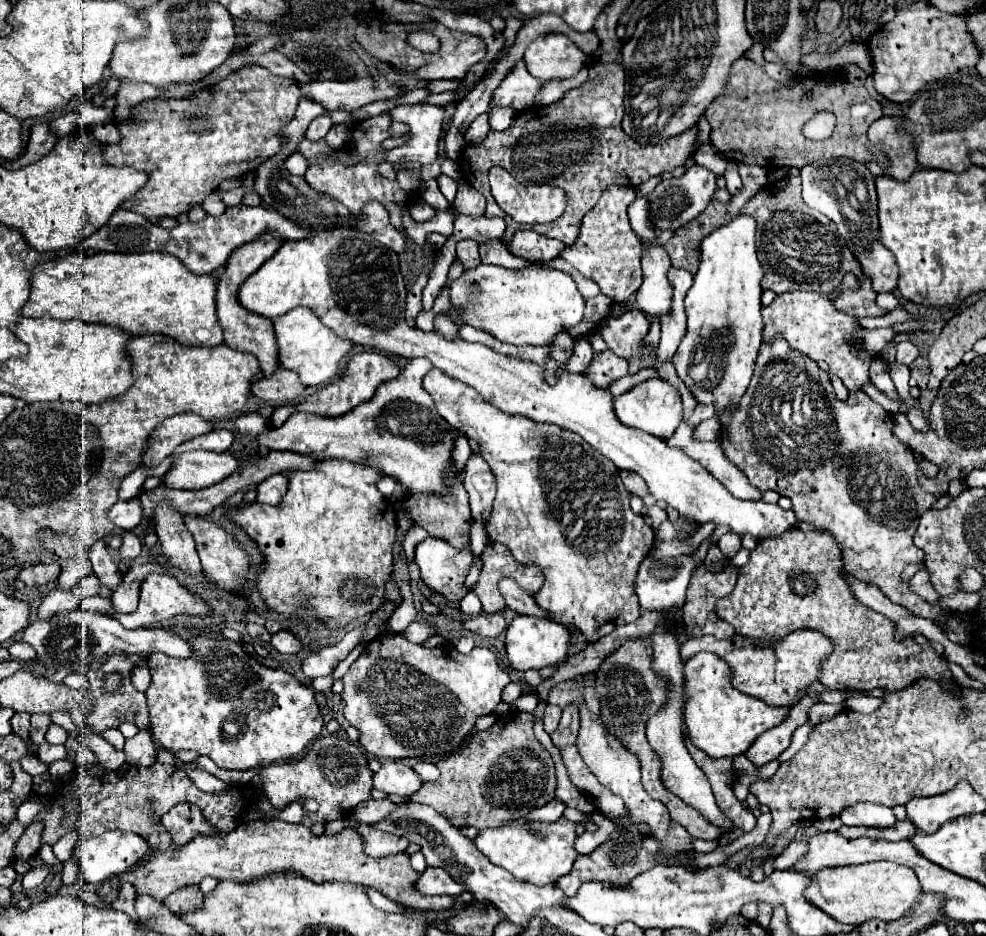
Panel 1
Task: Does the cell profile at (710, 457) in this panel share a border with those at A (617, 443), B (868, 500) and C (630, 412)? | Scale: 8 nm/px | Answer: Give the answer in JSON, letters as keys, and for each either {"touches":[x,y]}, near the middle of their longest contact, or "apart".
{"A":{"touches":[710,473]},"B":{"touches":[737,467]},"C":{"touches":[676,428]}}

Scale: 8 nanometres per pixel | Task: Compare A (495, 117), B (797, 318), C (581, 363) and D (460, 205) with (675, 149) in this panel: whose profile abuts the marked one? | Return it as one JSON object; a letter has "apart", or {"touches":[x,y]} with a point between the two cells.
{"A":{"touches":[508,126]},"B":"apart","C":"apart","D":{"touches":[478,192]}}

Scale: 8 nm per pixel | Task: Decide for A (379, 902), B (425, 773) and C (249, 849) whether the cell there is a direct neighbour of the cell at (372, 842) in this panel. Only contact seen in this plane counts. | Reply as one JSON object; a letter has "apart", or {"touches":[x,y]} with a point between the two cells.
{"A":"apart","B":"apart","C":{"touches":[371,855]}}

